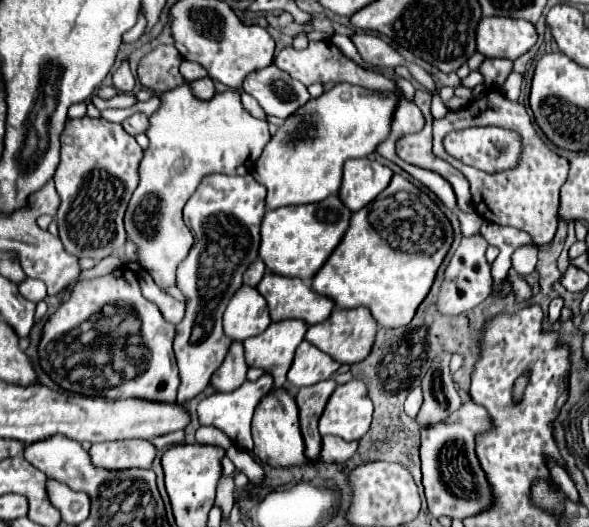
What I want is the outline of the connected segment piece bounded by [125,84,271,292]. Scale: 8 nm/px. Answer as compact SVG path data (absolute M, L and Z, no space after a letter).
M187 84L165 92L159 96L161 106L157 112L149 116L149 148L145 150L145 156L139 166L139 186L133 192L131 204L127 208L125 216L125 230L129 240L137 246L137 258L143 270L147 270L155 284L167 292L169 286L175 286L175 272L177 266L189 256L189 250L193 246L193 234L183 222L183 206L191 198L191 194L199 188L201 180L209 174L237 174L239 166L247 166L249 170L255 166L259 154L263 152L265 144L271 140L269 126L263 120L253 118L241 104L241 96L237 90L219 92L213 96L213 100L197 100L191 94L191 88Z

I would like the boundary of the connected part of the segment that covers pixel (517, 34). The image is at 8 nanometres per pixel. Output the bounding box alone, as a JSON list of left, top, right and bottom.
[477,18,537,60]

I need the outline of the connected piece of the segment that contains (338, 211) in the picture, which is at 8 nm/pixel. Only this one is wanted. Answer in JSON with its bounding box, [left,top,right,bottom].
[259,196,351,280]

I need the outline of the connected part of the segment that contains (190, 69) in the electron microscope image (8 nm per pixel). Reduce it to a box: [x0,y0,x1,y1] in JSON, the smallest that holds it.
[181,60,207,80]

